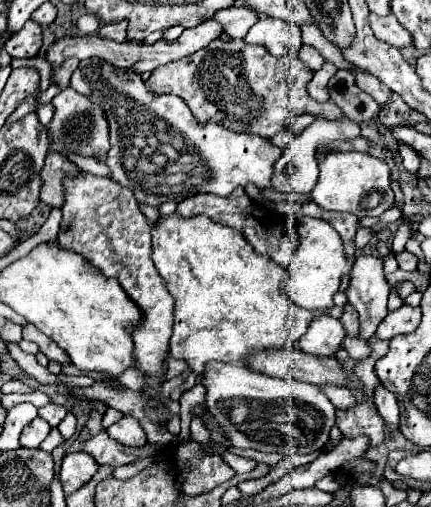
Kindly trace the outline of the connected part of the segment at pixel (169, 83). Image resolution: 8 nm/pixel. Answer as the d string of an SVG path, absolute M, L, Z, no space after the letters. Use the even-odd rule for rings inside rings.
M214 40L210 42L208 48L202 48L182 60L176 62L168 62L166 66L160 66L152 72L152 76L148 78L148 88L154 94L176 94L180 96L192 110L192 114L198 118L198 122L216 122L222 124L230 130L236 132L250 132L250 134L258 134L264 138L272 138L274 134L288 130L288 126L294 122L294 118L298 114L310 112L314 116L330 116L330 118L342 118L342 112L338 110L338 106L334 102L314 102L308 92L306 92L306 84L312 78L312 70L308 66L304 66L302 62L296 62L294 58L278 58L278 56L270 56L268 50L264 46L250 46L244 44L244 40ZM290 68L296 68L296 78L292 76L292 86L288 84L286 76Z

